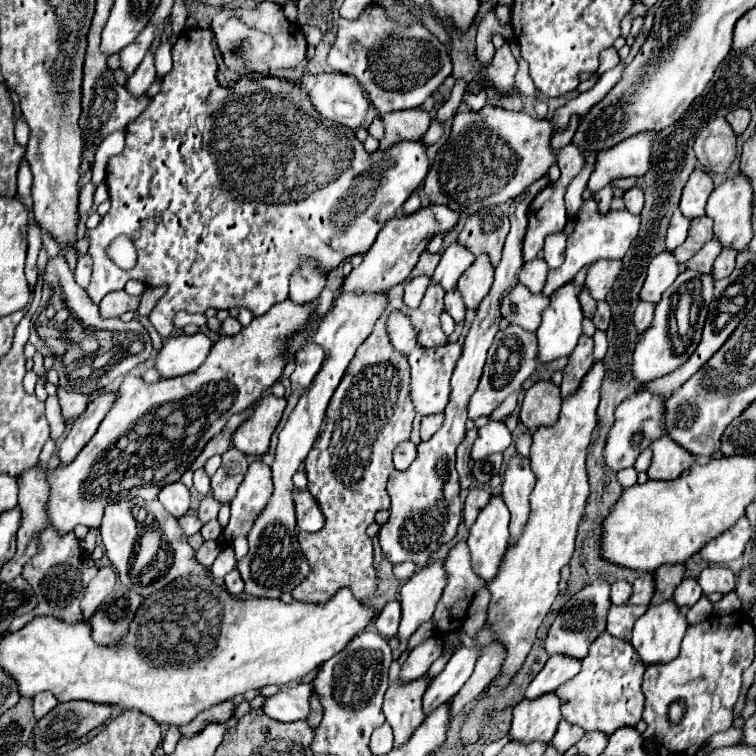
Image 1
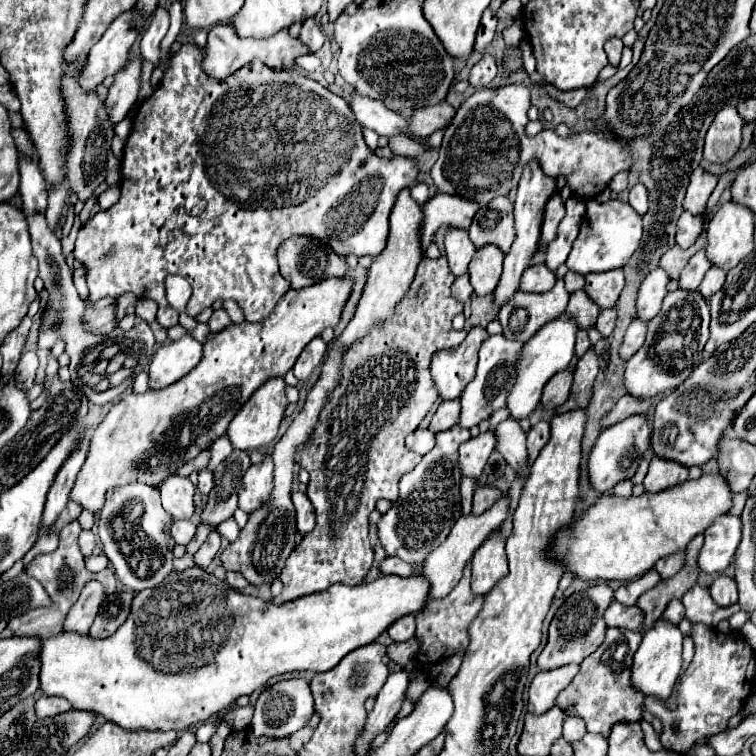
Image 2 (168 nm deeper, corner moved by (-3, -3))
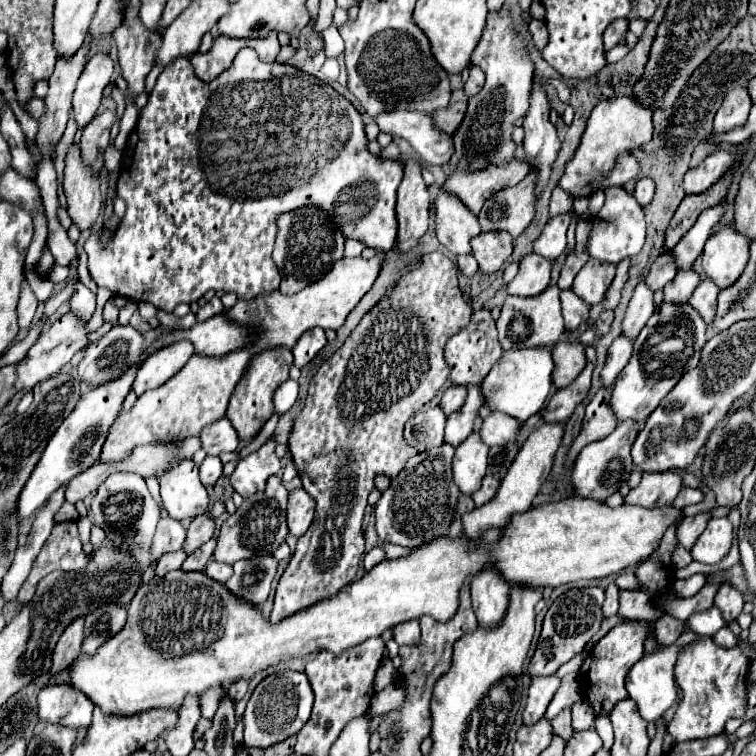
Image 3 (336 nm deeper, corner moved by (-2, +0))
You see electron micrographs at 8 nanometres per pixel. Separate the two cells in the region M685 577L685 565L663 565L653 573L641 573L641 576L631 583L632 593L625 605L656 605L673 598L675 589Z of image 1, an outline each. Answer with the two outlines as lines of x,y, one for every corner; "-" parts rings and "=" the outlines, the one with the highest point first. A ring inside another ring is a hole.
663,565
653,571
653,596
649,605
673,598
675,589
685,577
685,565
=
641,573
641,576
631,583
632,593
625,605
649,605
653,596
653,573

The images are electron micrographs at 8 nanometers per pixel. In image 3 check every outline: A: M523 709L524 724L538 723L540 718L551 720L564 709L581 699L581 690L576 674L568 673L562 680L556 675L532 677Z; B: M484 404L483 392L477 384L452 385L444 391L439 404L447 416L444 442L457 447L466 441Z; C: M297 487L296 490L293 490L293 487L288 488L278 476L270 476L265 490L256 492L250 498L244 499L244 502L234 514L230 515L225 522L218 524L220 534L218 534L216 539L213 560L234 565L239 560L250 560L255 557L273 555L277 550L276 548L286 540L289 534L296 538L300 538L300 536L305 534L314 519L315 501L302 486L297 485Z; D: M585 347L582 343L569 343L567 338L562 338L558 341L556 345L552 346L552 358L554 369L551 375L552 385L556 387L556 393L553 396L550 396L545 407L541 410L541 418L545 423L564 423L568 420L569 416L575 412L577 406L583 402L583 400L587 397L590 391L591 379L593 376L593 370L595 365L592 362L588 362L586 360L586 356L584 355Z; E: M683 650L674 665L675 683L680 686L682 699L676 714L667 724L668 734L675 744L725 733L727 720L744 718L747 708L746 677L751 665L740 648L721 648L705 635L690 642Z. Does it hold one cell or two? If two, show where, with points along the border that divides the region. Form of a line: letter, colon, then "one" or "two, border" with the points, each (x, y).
A: two, border (561, 680), (549, 701), (544, 713), (545, 716)
B: two, border (465, 386), (464, 403), (447, 417)
C: two, border (290, 488), (286, 502), (286, 523), (289, 533)
D: two, border (587, 361), (570, 383), (556, 390)
E: one

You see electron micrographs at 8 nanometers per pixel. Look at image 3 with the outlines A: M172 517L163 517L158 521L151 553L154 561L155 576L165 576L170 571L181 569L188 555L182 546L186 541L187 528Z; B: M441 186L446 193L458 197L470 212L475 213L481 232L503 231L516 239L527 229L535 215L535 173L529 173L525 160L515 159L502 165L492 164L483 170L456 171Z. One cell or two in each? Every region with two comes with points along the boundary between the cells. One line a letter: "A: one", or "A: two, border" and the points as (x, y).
A: two, border (181, 549), (165, 553), (154, 562)
B: two, border (529, 173), (513, 185), (496, 191), (481, 206), (477, 215)

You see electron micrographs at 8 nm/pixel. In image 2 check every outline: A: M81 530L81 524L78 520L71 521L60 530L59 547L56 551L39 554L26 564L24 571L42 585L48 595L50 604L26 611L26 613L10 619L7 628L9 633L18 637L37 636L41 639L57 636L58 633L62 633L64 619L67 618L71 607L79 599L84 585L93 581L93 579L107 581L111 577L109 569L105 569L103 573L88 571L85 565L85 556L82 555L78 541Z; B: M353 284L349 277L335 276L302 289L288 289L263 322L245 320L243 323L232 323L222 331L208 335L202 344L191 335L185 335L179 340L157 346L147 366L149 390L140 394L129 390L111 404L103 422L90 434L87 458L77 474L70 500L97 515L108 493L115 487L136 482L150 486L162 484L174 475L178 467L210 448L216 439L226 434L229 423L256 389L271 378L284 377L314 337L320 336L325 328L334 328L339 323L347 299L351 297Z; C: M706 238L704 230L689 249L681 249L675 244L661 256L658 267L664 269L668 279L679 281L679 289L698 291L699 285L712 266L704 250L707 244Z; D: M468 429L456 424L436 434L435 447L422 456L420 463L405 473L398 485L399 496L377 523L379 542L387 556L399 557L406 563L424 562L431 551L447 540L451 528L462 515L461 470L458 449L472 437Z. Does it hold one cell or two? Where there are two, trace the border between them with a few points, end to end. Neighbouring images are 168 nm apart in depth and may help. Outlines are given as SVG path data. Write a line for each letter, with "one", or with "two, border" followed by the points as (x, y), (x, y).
A: one
B: two, border (202, 344), (202, 356), (188, 372), (163, 388), (149, 390)
C: two, border (703, 250), (697, 250), (688, 259), (680, 271), (678, 279)
D: one

